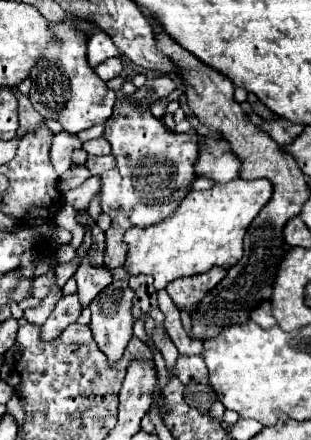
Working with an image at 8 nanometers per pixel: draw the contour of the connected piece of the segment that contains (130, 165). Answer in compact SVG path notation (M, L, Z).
M116 100L116 114L106 120L104 134L115 156L116 166L101 175L100 207L110 214L112 224L106 230L106 256L108 270L118 268L126 260L126 244L122 236L132 226L150 226L168 218L180 202L188 196L196 180L194 162L198 158L198 134L178 134L168 130L148 108L140 108L130 100Z

